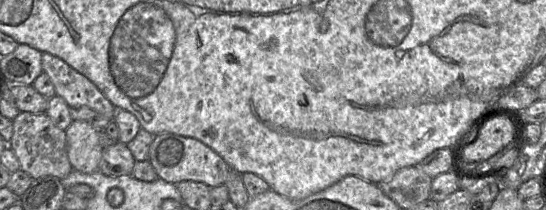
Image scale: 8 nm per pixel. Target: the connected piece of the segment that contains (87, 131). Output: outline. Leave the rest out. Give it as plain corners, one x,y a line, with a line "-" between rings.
73,120
66,129
66,147
73,170
91,174
99,171
103,148
100,131
84,120

